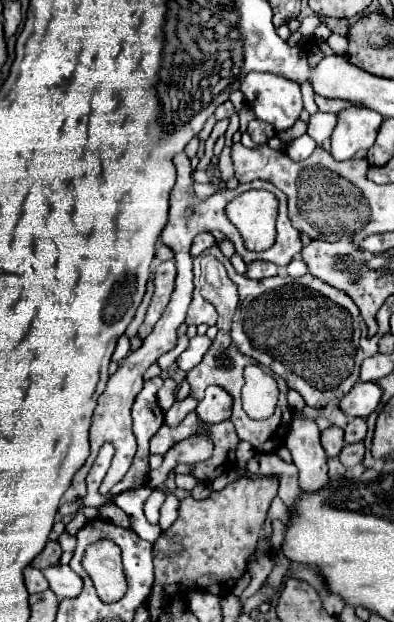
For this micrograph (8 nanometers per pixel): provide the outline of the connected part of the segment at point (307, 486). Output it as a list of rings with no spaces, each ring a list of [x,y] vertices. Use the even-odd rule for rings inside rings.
[[[293,418],[285,446],[299,468],[299,486],[303,492],[319,492],[329,484],[327,456],[319,444],[319,430],[315,420]]]

